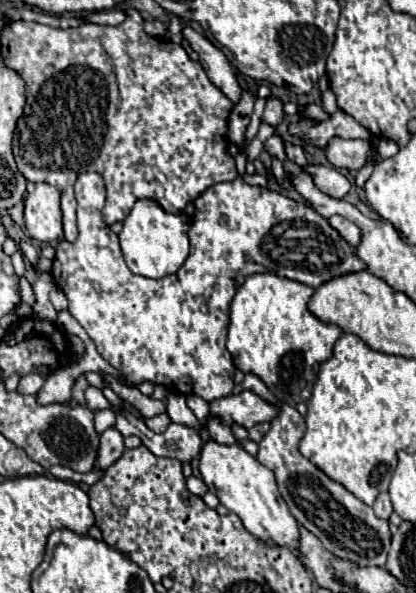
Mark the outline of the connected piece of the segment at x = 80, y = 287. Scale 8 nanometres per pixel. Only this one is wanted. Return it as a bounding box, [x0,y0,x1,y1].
[51,172,367,402]

